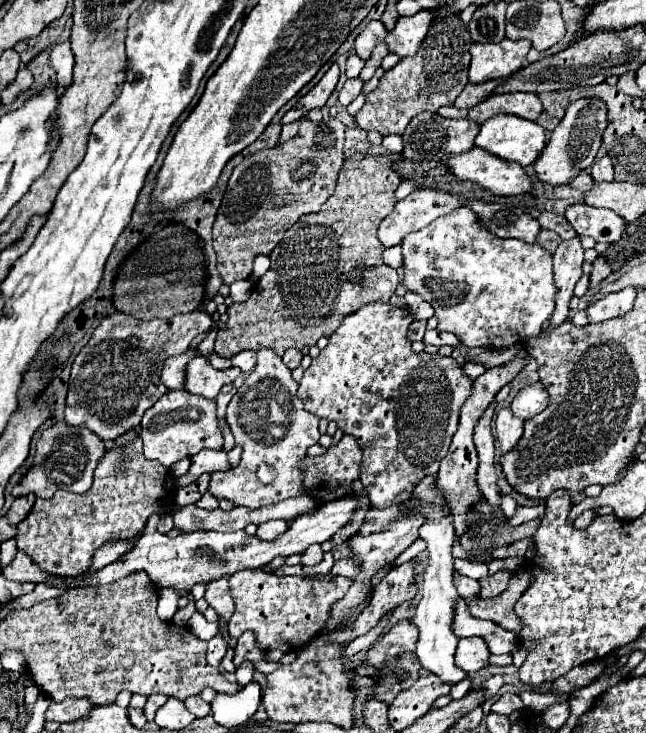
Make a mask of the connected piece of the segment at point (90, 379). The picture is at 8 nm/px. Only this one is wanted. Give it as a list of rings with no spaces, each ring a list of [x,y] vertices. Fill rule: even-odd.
[[[203,311],[197,313],[185,313],[175,315],[167,321],[163,319],[151,319],[141,321],[127,313],[111,313],[105,317],[99,327],[93,331],[89,343],[79,351],[79,355],[73,361],[71,381],[69,381],[69,393],[67,393],[67,409],[65,409],[65,421],[69,425],[83,425],[89,427],[95,435],[99,435],[103,441],[117,439],[129,429],[135,429],[141,423],[143,413],[161,397],[165,395],[167,387],[161,383],[159,373],[163,367],[163,361],[171,355],[181,355],[189,349],[191,341],[211,327],[211,317]]]

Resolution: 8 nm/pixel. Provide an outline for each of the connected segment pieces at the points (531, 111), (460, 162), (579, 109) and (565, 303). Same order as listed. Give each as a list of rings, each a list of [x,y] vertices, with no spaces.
[[[503,93],[503,95],[491,95],[483,103],[471,107],[467,117],[481,125],[495,113],[509,113],[535,121],[543,113],[543,107],[537,95],[533,93]]]
[[[473,147],[465,155],[449,157],[445,167],[457,179],[479,183],[495,195],[521,195],[533,185],[523,167],[509,161],[499,161],[499,157],[491,157],[491,153],[485,153],[479,147]]]
[[[595,97],[593,99],[577,99],[567,107],[565,117],[561,119],[559,127],[551,133],[547,149],[543,149],[543,153],[539,155],[539,159],[533,165],[539,181],[553,185],[553,187],[569,185],[577,177],[579,171],[593,165],[595,155],[601,147],[601,135],[607,127],[607,109],[605,107],[607,105]]]
[[[579,237],[563,241],[555,255],[553,255],[553,273],[555,273],[555,311],[549,319],[547,331],[559,327],[569,319],[569,301],[573,297],[573,287],[581,277],[581,265],[583,265],[583,247],[579,243]]]

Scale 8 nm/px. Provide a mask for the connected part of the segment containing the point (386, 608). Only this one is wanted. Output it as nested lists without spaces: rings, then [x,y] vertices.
[[[403,563],[397,569],[393,569],[393,573],[389,573],[389,577],[385,577],[373,593],[373,599],[369,603],[369,607],[357,617],[357,623],[351,631],[339,631],[335,633],[335,641],[343,643],[345,639],[355,639],[359,635],[365,635],[369,629],[377,627],[379,619],[385,617],[389,611],[397,609],[401,603],[413,601],[419,587],[415,585],[417,577],[415,577],[415,563]]]

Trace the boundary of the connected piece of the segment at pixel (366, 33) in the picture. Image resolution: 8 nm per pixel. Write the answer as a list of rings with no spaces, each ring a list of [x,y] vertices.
[[[369,21],[355,39],[355,51],[361,59],[369,59],[375,45],[387,37],[387,29],[381,21]]]

